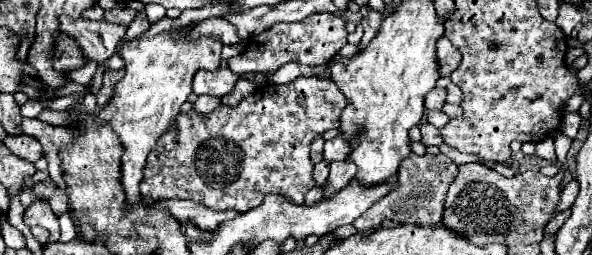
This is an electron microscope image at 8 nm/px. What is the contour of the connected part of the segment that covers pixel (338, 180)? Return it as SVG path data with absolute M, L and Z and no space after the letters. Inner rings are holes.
M346 162L332 164L330 166L330 176L328 176L328 186L324 188L322 198L332 198L340 190L344 190L348 186L348 182L352 180L352 172L356 172L356 168L352 168L352 164L346 164Z

